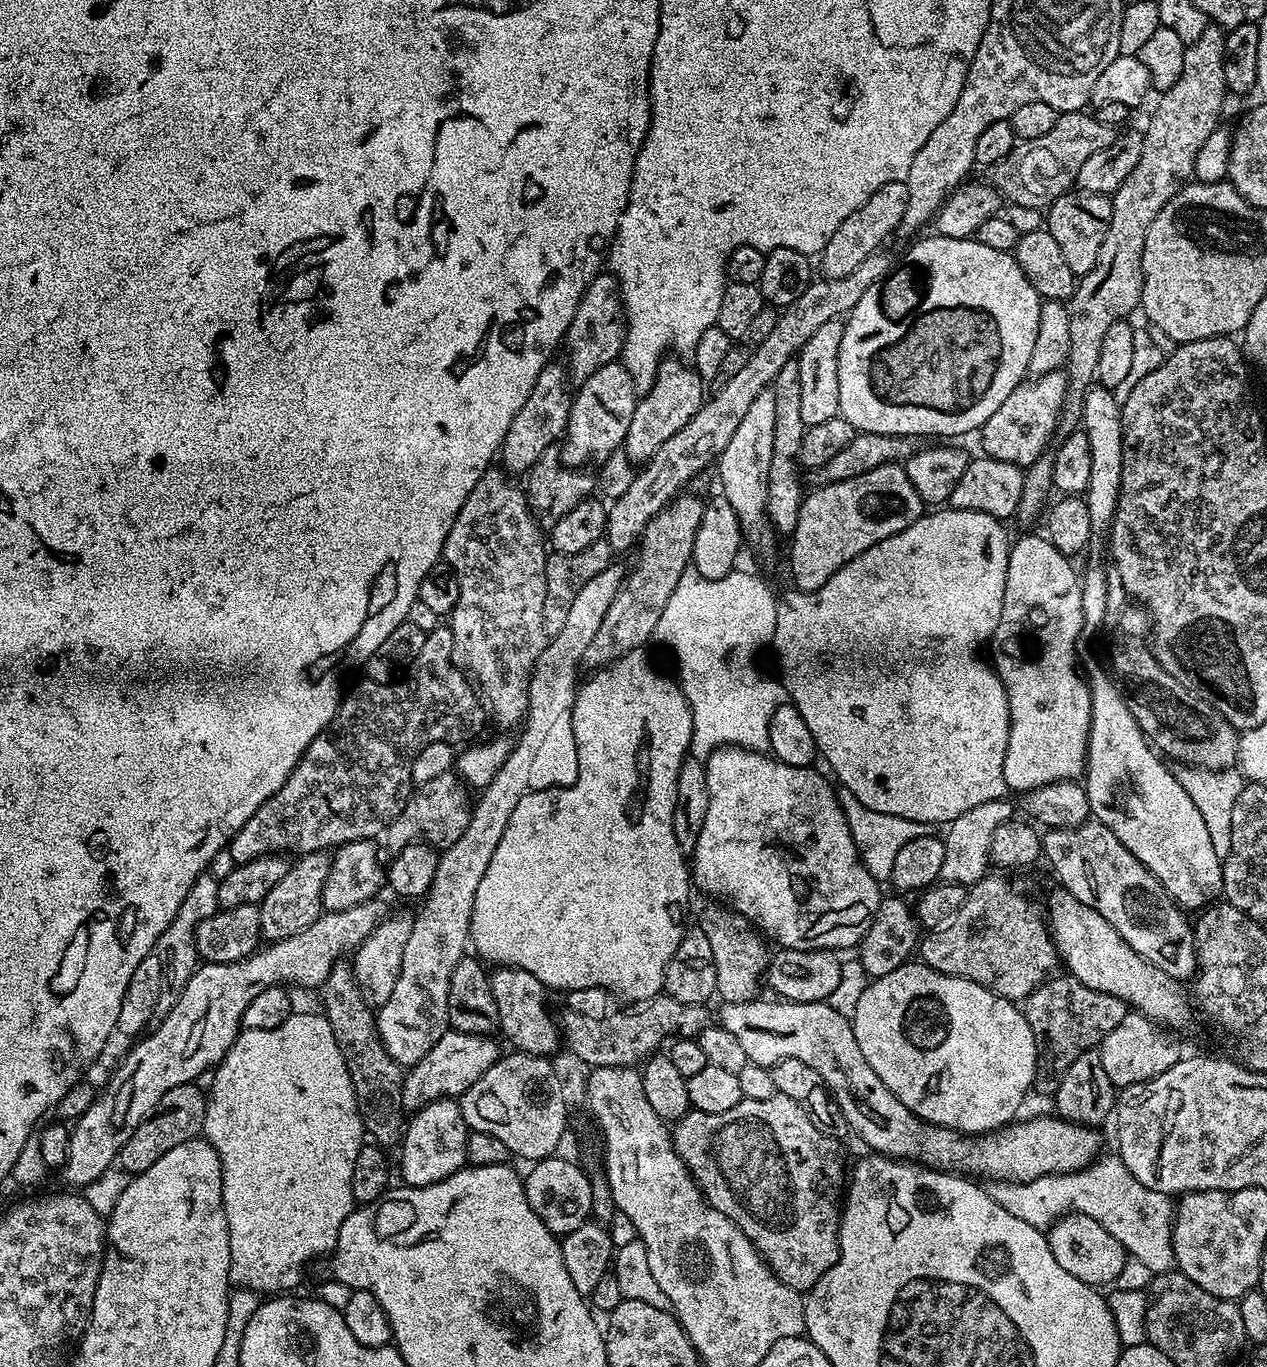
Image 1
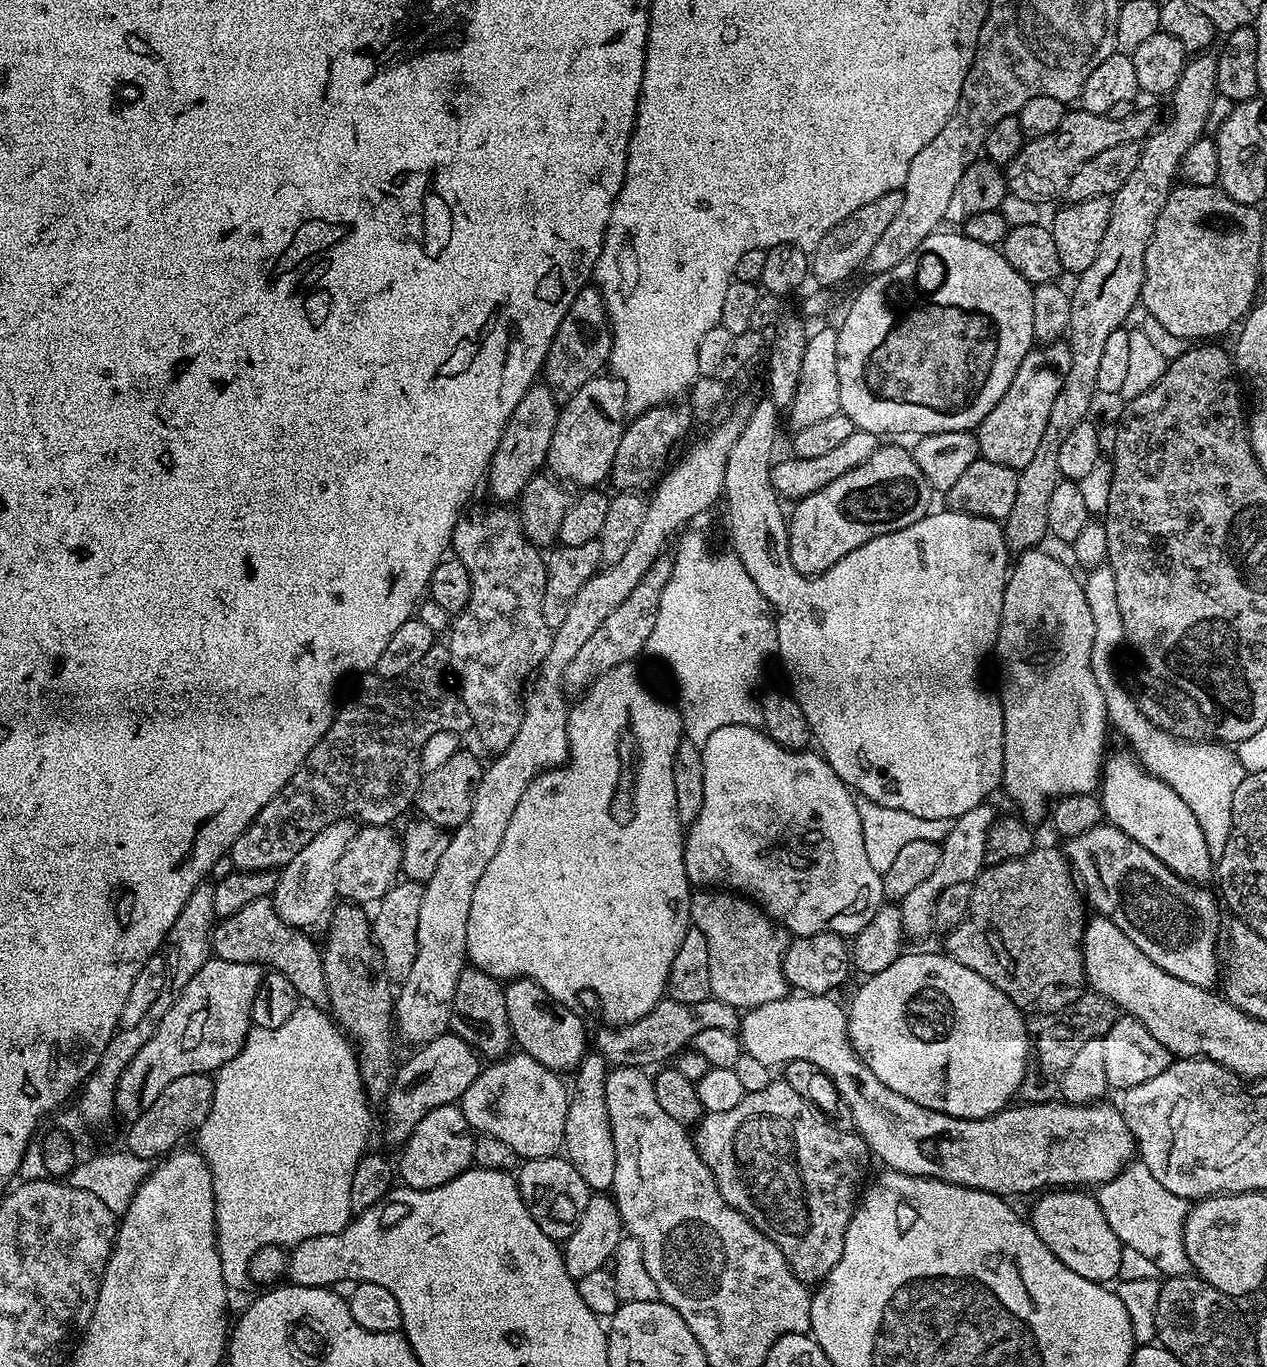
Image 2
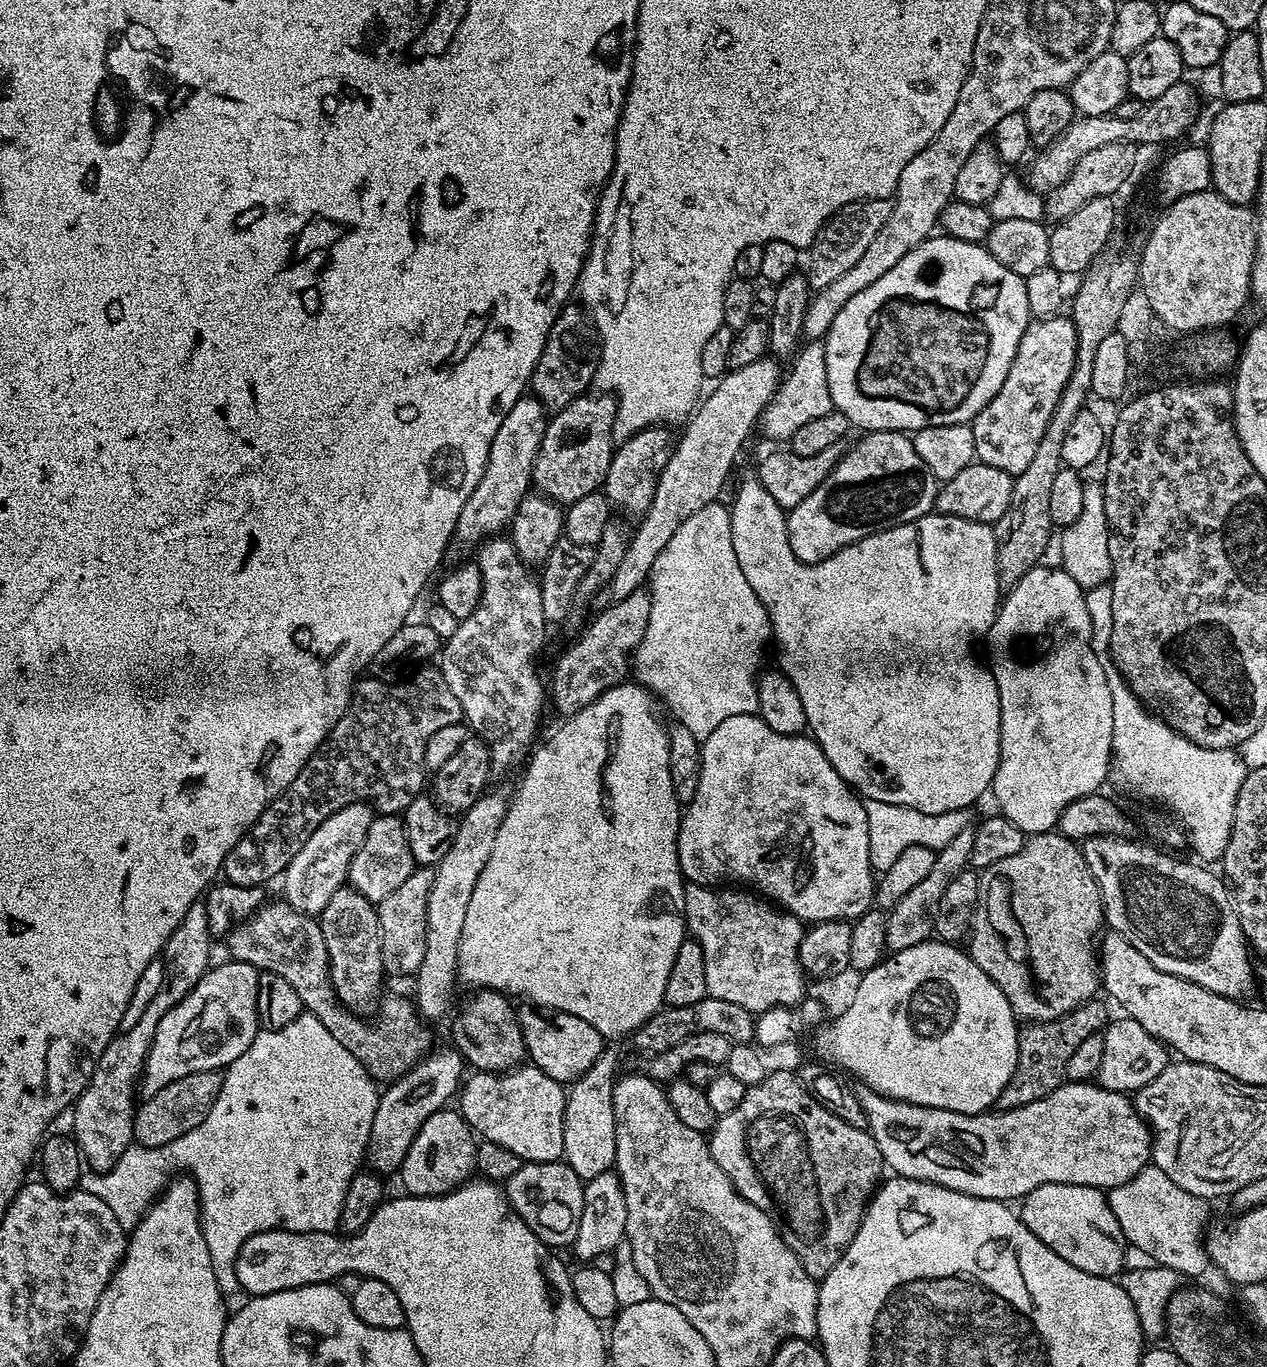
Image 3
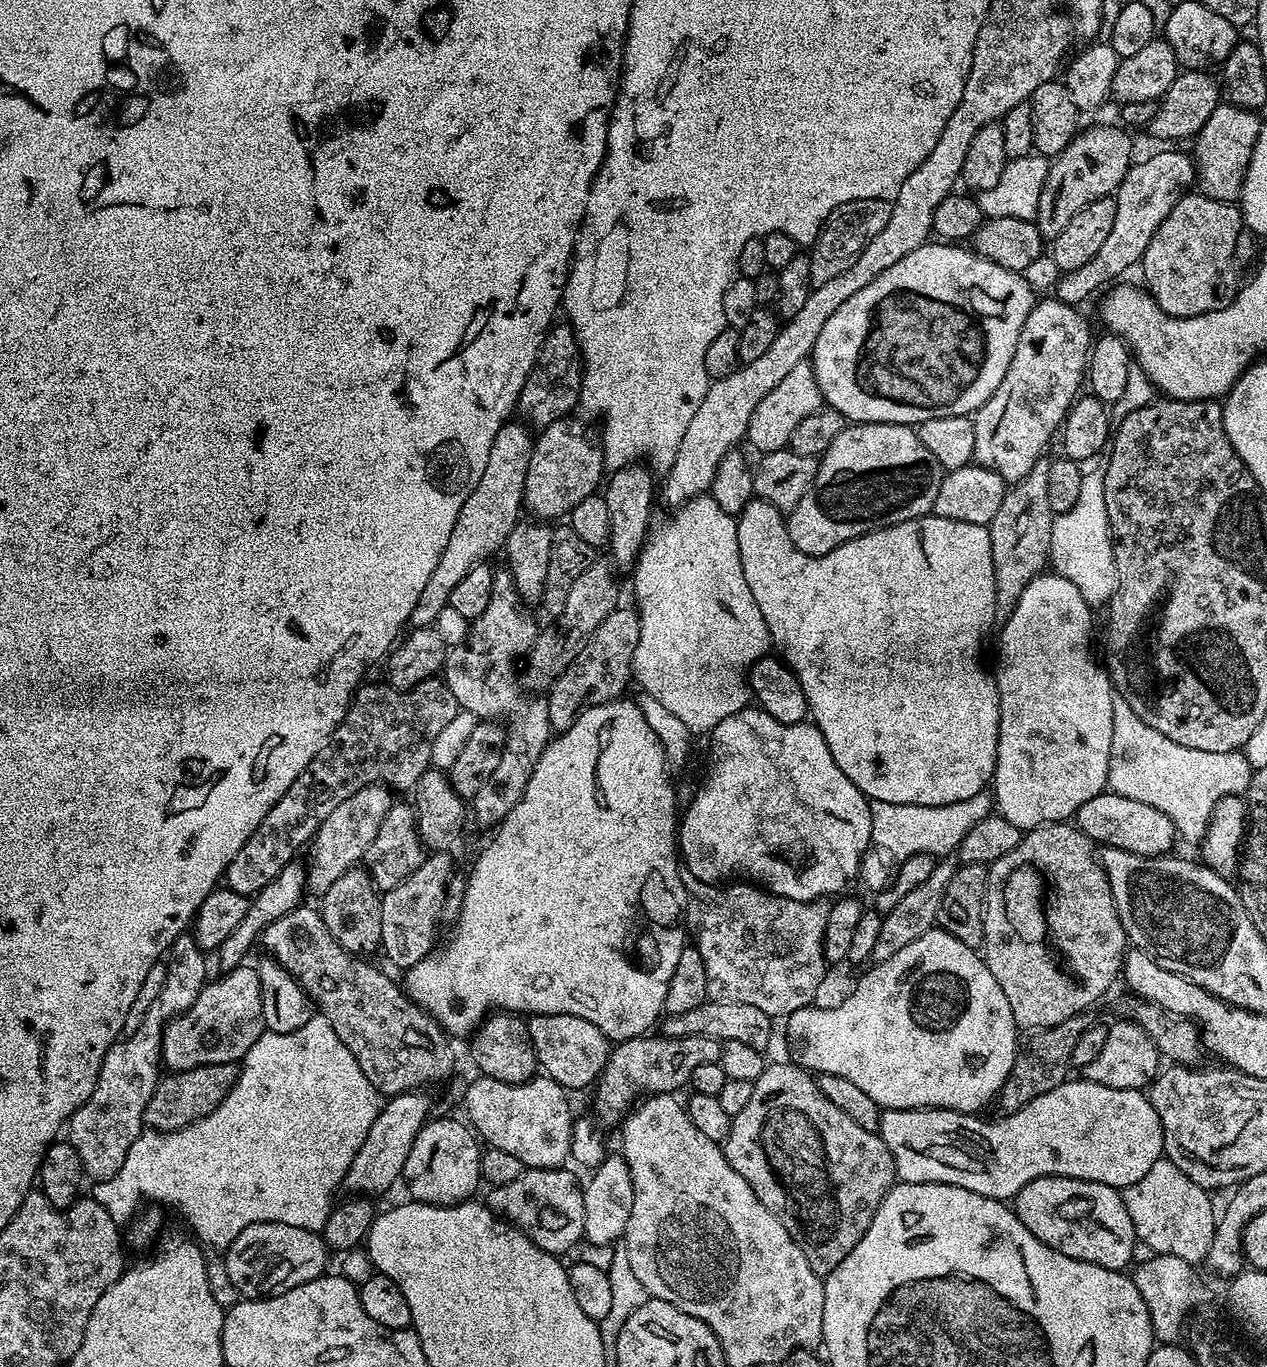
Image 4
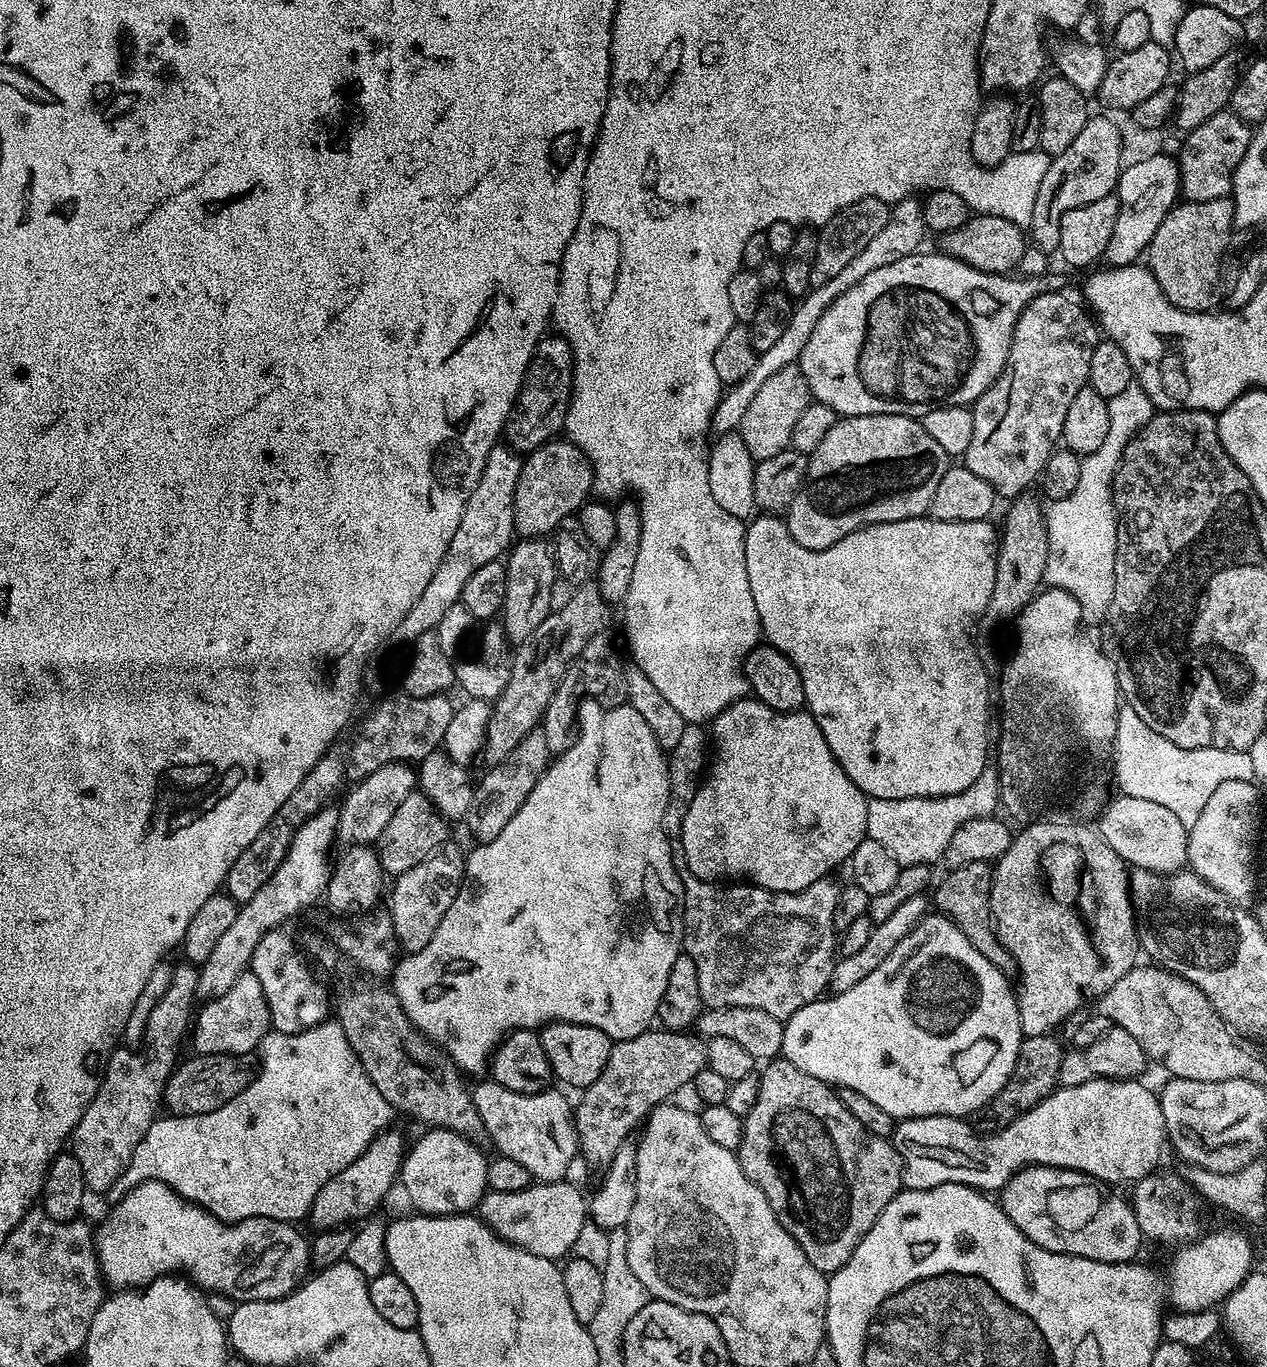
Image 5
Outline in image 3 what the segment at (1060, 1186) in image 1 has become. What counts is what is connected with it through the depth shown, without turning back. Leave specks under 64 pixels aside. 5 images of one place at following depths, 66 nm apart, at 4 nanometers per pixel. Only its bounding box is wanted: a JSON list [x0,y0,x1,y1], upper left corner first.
[1107,1166,1210,1278]

